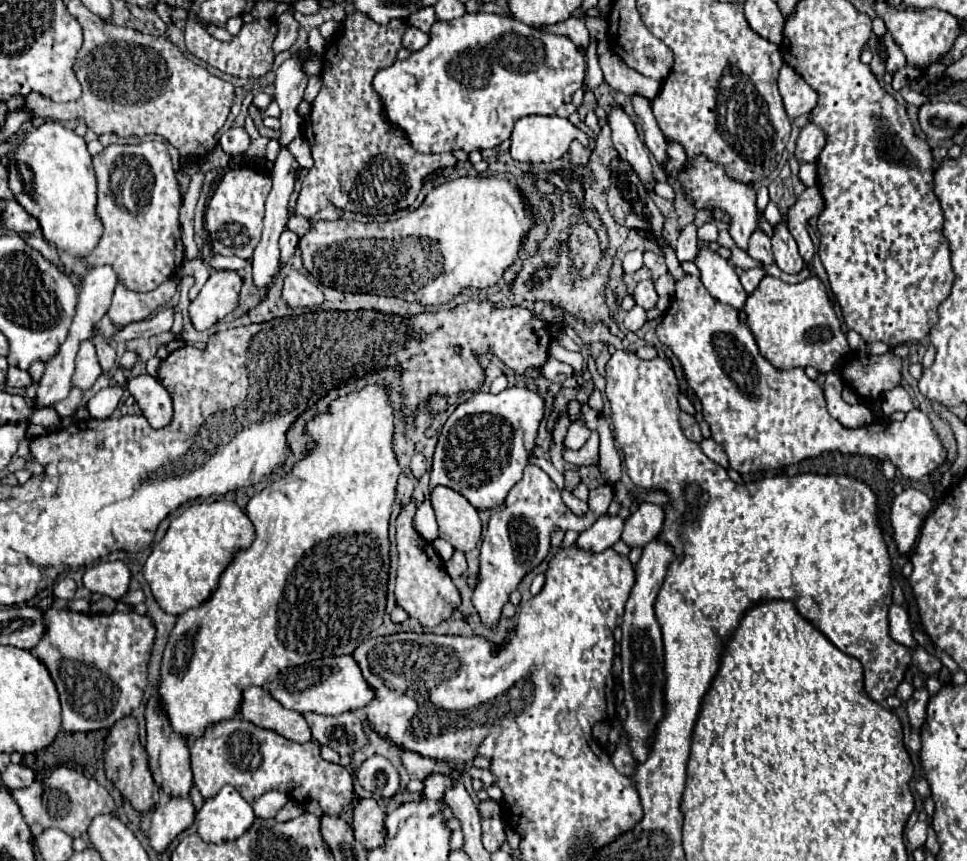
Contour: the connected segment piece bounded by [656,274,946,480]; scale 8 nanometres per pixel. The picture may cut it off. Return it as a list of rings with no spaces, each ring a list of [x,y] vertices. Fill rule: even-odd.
[[[686,274],[682,280],[676,282],[676,292],[662,320],[656,326],[656,336],[680,360],[690,388],[696,394],[700,394],[702,416],[710,424],[712,438],[728,454],[732,470],[740,474],[758,470],[780,470],[790,464],[798,464],[806,458],[816,458],[822,452],[842,452],[870,456],[880,462],[890,460],[902,472],[904,478],[920,480],[922,476],[932,474],[946,460],[946,448],[938,432],[934,430],[930,418],[920,410],[910,410],[902,422],[894,420],[888,424],[868,424],[858,430],[844,428],[838,420],[834,420],[828,414],[822,386],[810,380],[802,368],[792,368],[784,372],[772,368],[770,362],[758,352],[756,340],[748,326],[740,320],[738,310],[712,298],[698,276]]]

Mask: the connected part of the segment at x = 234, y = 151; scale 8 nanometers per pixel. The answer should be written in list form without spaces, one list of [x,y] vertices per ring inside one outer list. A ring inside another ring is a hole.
[[[230,128],[228,132],[222,134],[220,146],[222,146],[222,150],[228,156],[234,158],[234,156],[240,156],[240,154],[244,154],[248,150],[250,138],[248,138],[248,134],[246,134],[244,128]]]

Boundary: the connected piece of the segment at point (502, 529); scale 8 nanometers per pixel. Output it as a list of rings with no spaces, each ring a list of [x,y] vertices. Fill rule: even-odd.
[[[528,464],[524,468],[524,478],[508,492],[504,506],[490,516],[488,532],[484,536],[482,550],[480,550],[480,582],[474,588],[472,602],[486,628],[498,626],[502,608],[506,606],[510,592],[516,590],[524,574],[528,574],[546,558],[550,550],[550,532],[554,528],[562,528],[562,530],[576,528],[578,534],[588,530],[594,524],[594,520],[608,510],[614,496],[610,484],[604,488],[592,490],[590,494],[594,494],[594,498],[590,498],[594,500],[594,504],[590,504],[590,510],[586,512],[586,516],[578,518],[564,506],[560,498],[560,490],[542,468],[538,468],[536,464]]]

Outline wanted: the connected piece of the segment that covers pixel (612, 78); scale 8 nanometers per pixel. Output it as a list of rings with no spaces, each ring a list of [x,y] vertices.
[[[606,52],[598,58],[600,68],[604,72],[604,80],[618,92],[632,96],[632,94],[644,94],[644,98],[654,100],[660,92],[660,82],[646,78],[638,74],[636,70],[628,68],[614,52]]]

